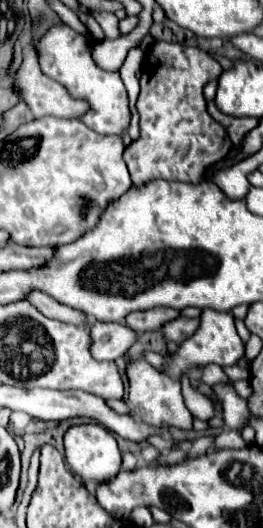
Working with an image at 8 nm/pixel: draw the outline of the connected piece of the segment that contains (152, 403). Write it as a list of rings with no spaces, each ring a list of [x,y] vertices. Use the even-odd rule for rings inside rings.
[[[130,359],[126,363],[126,375],[130,381],[130,397],[128,403],[134,409],[134,415],[142,419],[144,423],[150,423],[154,427],[180,427],[180,429],[192,429],[192,415],[188,407],[184,405],[184,397],[180,393],[180,383],[162,371],[154,369],[144,359]]]

